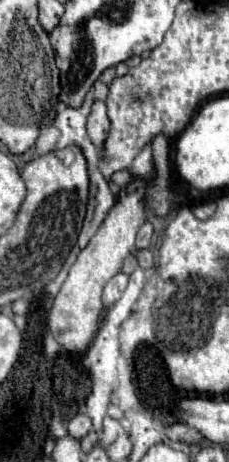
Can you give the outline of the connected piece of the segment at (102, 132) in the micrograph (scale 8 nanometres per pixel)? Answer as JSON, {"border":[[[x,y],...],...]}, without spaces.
{"border":[[[95,99],[91,105],[91,113],[87,117],[87,135],[91,137],[91,141],[95,143],[97,149],[103,147],[105,139],[107,139],[107,131],[109,131],[109,117],[107,117],[107,107],[105,101]]]}

